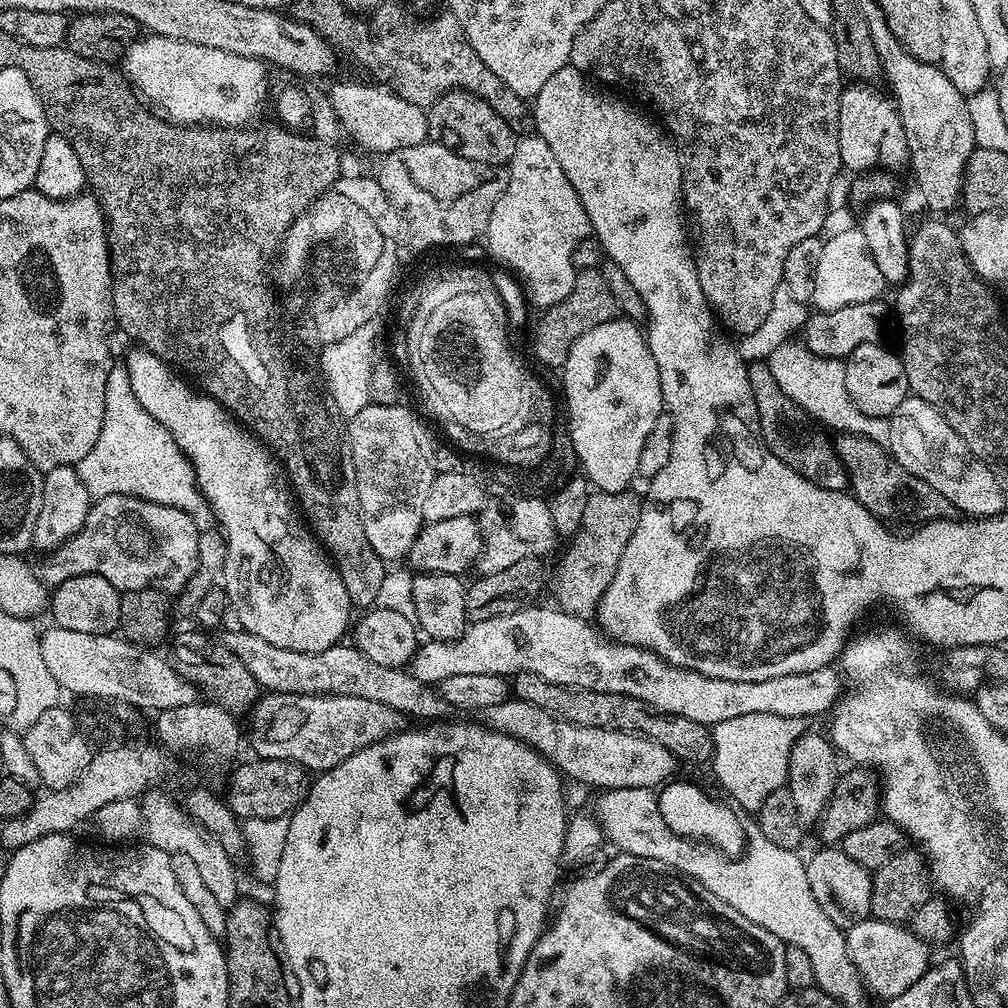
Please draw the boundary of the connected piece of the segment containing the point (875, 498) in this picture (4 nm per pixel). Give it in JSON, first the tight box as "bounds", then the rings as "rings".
{"bounds":[835,432,957,526],"rings":[[[849,432],[837,435],[835,439],[835,455],[848,472],[850,494],[870,514],[885,522],[897,520],[898,523],[904,524],[900,526],[919,526],[928,523],[929,520],[957,519],[954,502],[938,494],[938,490],[934,490],[930,482],[922,482],[922,478],[910,474],[910,470],[898,463],[885,445],[870,442],[868,438]]]}

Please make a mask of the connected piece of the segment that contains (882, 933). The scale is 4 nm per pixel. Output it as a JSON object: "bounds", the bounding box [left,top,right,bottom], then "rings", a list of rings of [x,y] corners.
{"bounds":[847,918,929,998],"rings":[[[869,918],[847,929],[848,953],[854,966],[860,971],[865,989],[879,998],[891,998],[910,990],[918,978],[928,972],[929,945],[904,924],[891,924],[885,920]]]}

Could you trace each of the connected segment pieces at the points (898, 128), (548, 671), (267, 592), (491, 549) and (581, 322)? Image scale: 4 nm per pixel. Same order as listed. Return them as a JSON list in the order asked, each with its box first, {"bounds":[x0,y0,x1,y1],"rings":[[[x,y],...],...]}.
[{"bounds":[838,82,909,174],"rings":[[[852,82],[840,94],[838,146],[840,163],[849,173],[864,174],[869,170],[897,170],[909,163],[908,135],[902,126],[896,105],[887,95],[868,82]]]},{"bounds":[410,606,841,724],"rings":[[[533,606],[514,610],[514,614],[502,614],[498,618],[486,618],[469,623],[463,636],[457,640],[425,639],[417,647],[410,661],[410,671],[414,678],[423,684],[438,686],[453,674],[494,674],[511,678],[519,672],[538,674],[551,684],[560,684],[563,688],[581,688],[587,692],[605,692],[606,694],[626,694],[638,698],[657,712],[669,716],[690,718],[690,722],[707,724],[727,722],[729,718],[739,718],[741,714],[778,714],[782,718],[804,720],[808,716],[820,716],[831,713],[841,699],[840,682],[836,678],[837,669],[829,666],[806,674],[788,674],[782,678],[768,678],[766,682],[730,682],[722,678],[710,678],[694,670],[686,670],[666,662],[662,657],[646,650],[618,644],[608,639],[603,632],[588,625],[589,621],[582,616],[571,616],[561,612],[557,607],[540,608]]]},{"bounds":[126,346,354,652],"rings":[[[136,346],[133,349],[126,361],[130,390],[141,408],[166,429],[172,441],[188,457],[203,499],[214,520],[220,523],[219,531],[226,546],[222,587],[228,594],[231,611],[234,616],[236,612],[240,619],[239,627],[286,650],[321,652],[341,643],[345,639],[344,631],[347,628],[349,631],[354,616],[352,603],[350,598],[346,598],[346,586],[342,586],[336,565],[328,559],[316,537],[302,523],[294,507],[294,493],[279,459],[255,435],[244,431],[227,408],[221,407],[219,401],[209,395],[197,391],[172,365],[145,348]]]},{"bounds":[474,496,558,576],"rings":[[[516,496],[508,498],[505,504],[489,503],[484,511],[479,513],[478,523],[480,525],[480,537],[484,540],[484,551],[481,552],[479,560],[474,568],[480,576],[489,576],[495,572],[506,570],[514,566],[514,562],[522,562],[529,558],[545,558],[556,548],[558,537],[554,530],[554,522],[550,522],[550,510],[548,500],[539,496]]]},{"bounds":[532,268,618,370],"rings":[[[592,268],[577,271],[574,290],[570,290],[562,302],[543,309],[541,316],[544,317],[537,322],[536,333],[532,336],[532,352],[546,367],[560,370],[570,354],[570,346],[574,346],[586,330],[594,330],[594,326],[602,326],[602,322],[617,319],[618,309],[602,272]]]}]

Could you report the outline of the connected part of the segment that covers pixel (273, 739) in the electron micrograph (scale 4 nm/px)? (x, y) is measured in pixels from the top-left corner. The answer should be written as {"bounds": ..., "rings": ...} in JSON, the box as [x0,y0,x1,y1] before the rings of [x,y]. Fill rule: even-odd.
{"bounds":[246,692,402,774],"rings":[[[270,692],[261,695],[252,705],[248,718],[246,740],[247,743],[248,740],[252,743],[252,748],[256,751],[253,753],[259,759],[294,762],[312,774],[330,771],[334,766],[346,762],[350,754],[358,754],[358,750],[366,750],[366,746],[395,736],[402,728],[401,713],[394,711],[390,706],[382,706],[382,702],[370,702],[370,698],[353,696],[303,696]]]}

